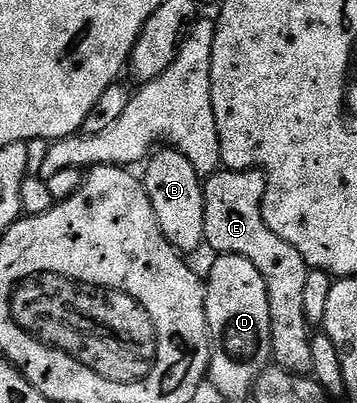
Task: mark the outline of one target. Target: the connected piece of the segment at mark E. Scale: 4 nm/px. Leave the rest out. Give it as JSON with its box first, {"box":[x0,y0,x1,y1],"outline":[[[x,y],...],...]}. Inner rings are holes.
{"box":[203,168,314,375],"outline":[[[221,168],[215,174],[207,175],[203,183],[204,240],[207,249],[216,251],[217,255],[237,254],[254,264],[266,280],[268,299],[270,300],[270,340],[272,341],[272,362],[291,374],[311,375],[314,364],[312,335],[306,320],[306,308],[303,305],[304,286],[309,266],[294,248],[286,244],[266,224],[262,216],[264,193],[268,190],[268,181],[263,170],[229,170]]]}

